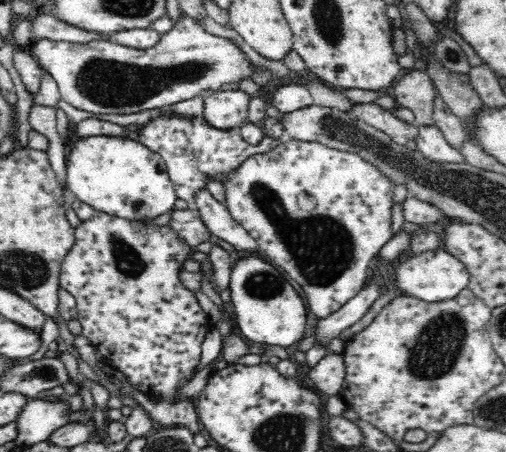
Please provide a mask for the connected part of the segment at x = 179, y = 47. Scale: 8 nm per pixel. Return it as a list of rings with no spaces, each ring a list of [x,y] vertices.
[[[189,16],[149,50],[131,49],[109,41],[73,44],[40,38],[31,42],[30,51],[42,70],[56,80],[63,102],[97,116],[132,116],[167,108],[209,92],[239,88],[247,78],[263,87],[273,77],[269,71],[256,68],[239,44],[208,34]]]

